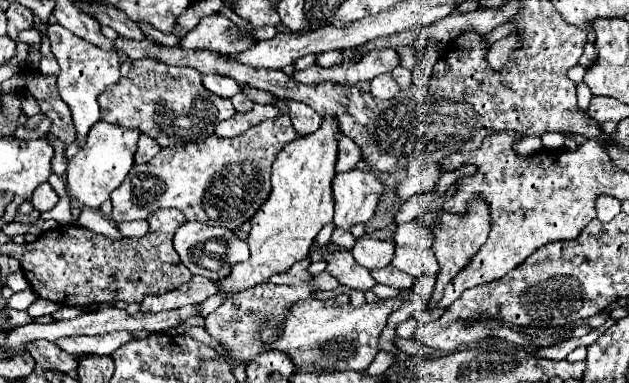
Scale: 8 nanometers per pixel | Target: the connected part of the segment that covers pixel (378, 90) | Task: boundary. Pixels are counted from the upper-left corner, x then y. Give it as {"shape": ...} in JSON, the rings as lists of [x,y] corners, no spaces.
{"shape":[[[387,72],[387,74],[379,74],[371,80],[371,94],[375,98],[381,98],[381,100],[391,100],[397,92],[399,92],[399,84],[393,80],[393,76]]]}

